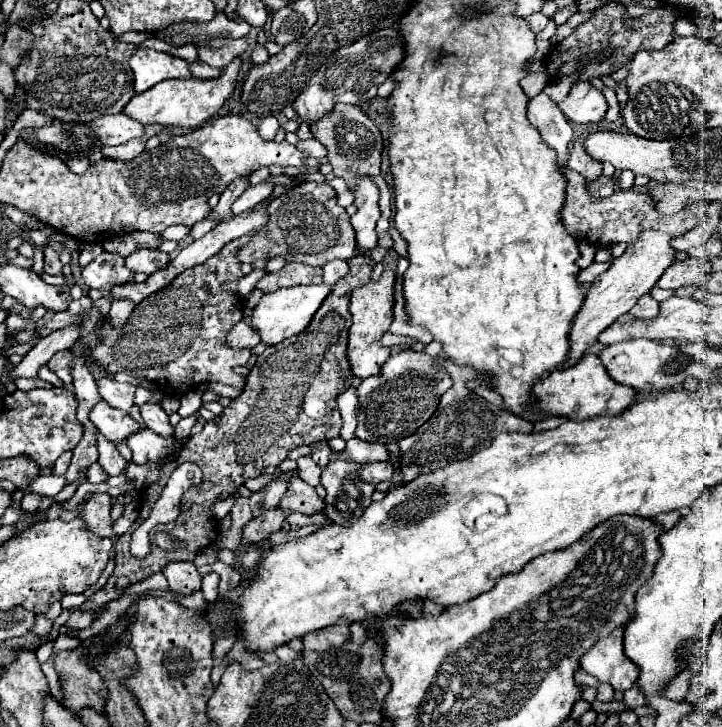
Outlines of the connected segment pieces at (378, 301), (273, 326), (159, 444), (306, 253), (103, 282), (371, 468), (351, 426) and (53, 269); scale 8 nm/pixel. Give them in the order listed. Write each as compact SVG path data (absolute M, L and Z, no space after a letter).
M386 270L380 278L380 282L368 282L364 288L356 288L352 292L350 300L350 314L352 314L352 326L348 332L348 348L346 356L350 362L352 376L364 380L366 376L380 376L382 364L390 356L390 348L380 346L380 338L384 332L388 332L392 320L394 320L394 282L396 276L392 270Z
M326 284L292 286L292 288L280 288L278 292L272 292L272 294L264 294L250 318L252 326L256 328L256 332L260 334L262 342L266 346L276 346L280 342L304 332L306 326L310 324L312 316L316 314L316 310L320 308L320 304L324 302L324 298L328 294L330 294L330 286L326 286Z
M148 428L128 438L128 448L132 450L132 460L136 464L146 464L146 460L160 466L176 460L180 444L174 438L162 438Z
M302 182L300 186L278 196L270 206L270 222L264 226L268 234L258 232L252 242L242 248L242 262L256 262L262 256L284 256L286 262L304 262L322 268L330 260L350 260L356 254L356 236L350 224L350 214L338 206L336 192L330 184Z
M110 252L96 256L88 266L82 268L80 276L88 288L98 290L110 290L116 284L134 282L134 272L130 268L124 268L124 258Z
M374 462L374 464L364 464L362 468L362 480L370 484L380 484L384 480L390 480L394 476L394 466L390 462Z
M346 388L346 392L342 392L340 396L336 396L338 400L338 410L342 414L342 432L340 436L344 440L354 438L354 430L356 430L356 410L358 410L358 398L356 398L356 388Z
M50 246L44 248L44 272L52 276L62 276L62 264L58 260L58 254Z

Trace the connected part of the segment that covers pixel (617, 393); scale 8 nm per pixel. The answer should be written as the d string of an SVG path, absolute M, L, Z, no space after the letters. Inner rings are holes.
M584 354L582 360L566 370L554 370L542 382L532 386L534 398L534 416L528 420L538 422L544 416L564 416L570 420L588 420L594 416L616 416L622 414L634 402L634 390L614 382L608 372L602 368L596 354Z

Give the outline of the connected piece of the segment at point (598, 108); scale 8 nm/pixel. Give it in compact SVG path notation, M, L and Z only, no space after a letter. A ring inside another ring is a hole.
M590 82L574 84L570 88L570 94L558 106L566 114L566 118L576 124L600 122L608 108L602 92L596 86L592 86Z

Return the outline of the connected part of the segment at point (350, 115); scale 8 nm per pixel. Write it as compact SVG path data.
M336 104L332 112L328 112L322 120L312 124L314 138L326 146L328 162L332 164L332 172L346 180L348 190L354 192L356 180L354 176L378 176L380 174L380 154L382 154L382 136L374 122L360 112L358 106Z

